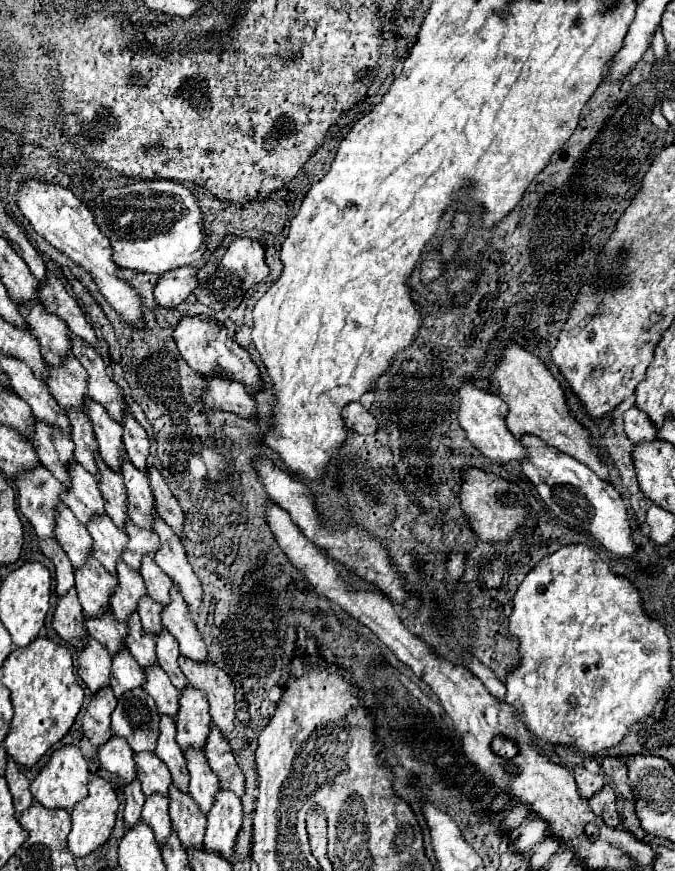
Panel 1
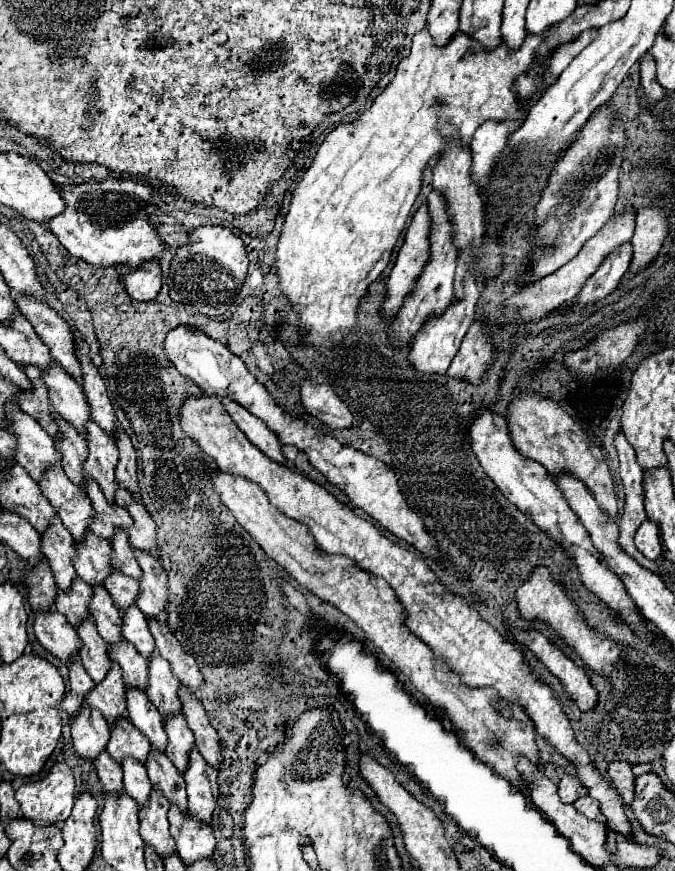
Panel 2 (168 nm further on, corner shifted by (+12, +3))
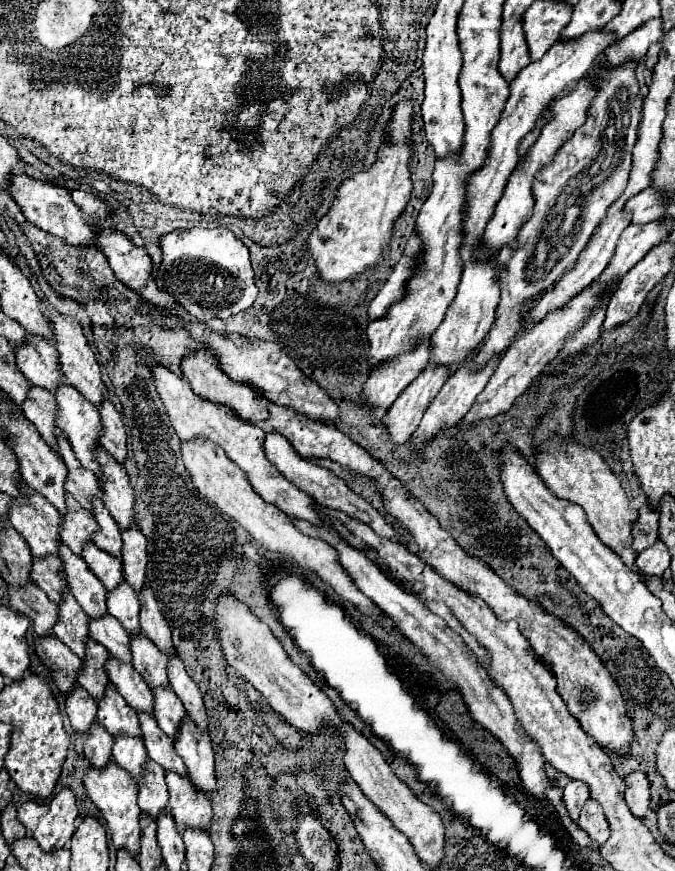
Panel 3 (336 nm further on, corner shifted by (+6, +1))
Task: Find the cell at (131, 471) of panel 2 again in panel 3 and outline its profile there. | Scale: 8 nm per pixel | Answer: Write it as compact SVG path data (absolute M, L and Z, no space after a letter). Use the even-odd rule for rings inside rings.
M109 399L103 401L101 409L101 423L103 423L103 435L99 439L99 443L103 445L103 449L115 457L115 461L125 463L127 459L127 433L125 433L125 425L121 421L121 415L117 413L117 409L113 407L113 403Z

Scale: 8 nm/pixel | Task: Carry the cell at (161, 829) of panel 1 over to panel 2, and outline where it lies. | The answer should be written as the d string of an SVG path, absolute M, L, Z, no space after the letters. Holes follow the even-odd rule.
M125 757L121 761L123 767L123 787L125 791L137 801L139 807L145 805L145 799L149 799L149 791L151 791L151 783L147 777L147 769L141 761L133 759L133 757Z

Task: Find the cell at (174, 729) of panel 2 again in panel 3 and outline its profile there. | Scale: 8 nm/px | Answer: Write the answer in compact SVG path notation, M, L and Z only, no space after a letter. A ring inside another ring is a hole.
M159 687L153 691L153 695L155 695L155 719L159 727L167 733L167 737L175 741L179 733L179 725L183 723L183 717L187 715L183 709L183 703L179 701L179 697L175 697L173 689Z

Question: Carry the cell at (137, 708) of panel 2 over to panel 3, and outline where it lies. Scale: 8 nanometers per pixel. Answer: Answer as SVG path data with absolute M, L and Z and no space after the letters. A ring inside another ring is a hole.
M111 657L105 667L107 667L111 683L125 697L125 701L137 713L153 715L153 693L143 681L143 677L139 677L135 667L131 663L121 663L115 657Z

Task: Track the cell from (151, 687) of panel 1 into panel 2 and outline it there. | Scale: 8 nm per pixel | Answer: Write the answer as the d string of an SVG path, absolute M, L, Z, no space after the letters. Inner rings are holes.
M121 639L119 643L107 645L107 653L111 659L115 659L121 665L123 679L127 685L133 687L145 687L147 679L147 661L139 655L139 651L129 643L127 639Z

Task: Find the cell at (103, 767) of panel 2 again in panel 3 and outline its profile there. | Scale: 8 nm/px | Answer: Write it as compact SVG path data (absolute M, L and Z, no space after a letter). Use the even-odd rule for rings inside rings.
M95 723L91 733L85 735L85 757L91 761L93 767L103 769L111 763L111 749L115 739L103 729L103 725Z

